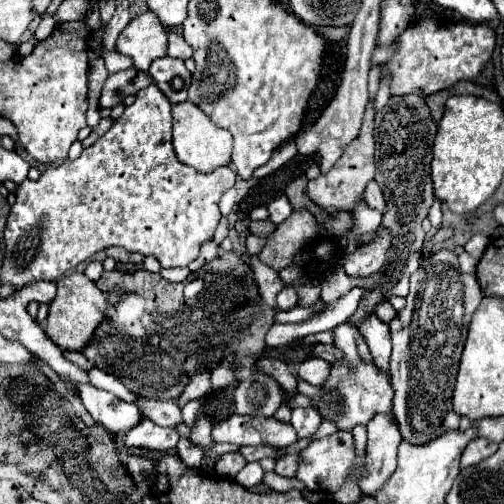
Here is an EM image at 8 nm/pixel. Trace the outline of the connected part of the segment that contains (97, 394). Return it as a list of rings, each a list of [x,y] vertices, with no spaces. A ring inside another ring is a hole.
[[[90,382],[76,384],[76,390],[86,410],[92,414],[92,418],[108,432],[120,434],[120,432],[134,428],[140,422],[138,408],[134,404],[120,400],[112,392],[98,390]]]

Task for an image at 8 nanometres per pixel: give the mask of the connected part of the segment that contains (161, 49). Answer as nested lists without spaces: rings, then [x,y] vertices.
[[[146,10],[132,18],[116,40],[116,50],[134,60],[138,70],[148,72],[156,58],[164,58],[168,50],[168,28],[158,22],[154,12]]]

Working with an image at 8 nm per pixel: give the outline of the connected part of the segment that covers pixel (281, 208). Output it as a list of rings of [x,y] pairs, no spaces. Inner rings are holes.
[[[278,196],[276,200],[272,200],[272,202],[268,204],[268,210],[270,210],[270,220],[272,220],[276,226],[282,224],[282,222],[292,214],[292,206],[290,206],[290,202],[288,202],[286,196]]]

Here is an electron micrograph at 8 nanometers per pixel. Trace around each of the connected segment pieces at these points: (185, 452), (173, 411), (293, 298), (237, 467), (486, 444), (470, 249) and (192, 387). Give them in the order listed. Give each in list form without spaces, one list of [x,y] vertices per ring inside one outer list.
[[[180,438],[178,446],[176,446],[180,458],[192,466],[192,468],[200,468],[200,462],[202,462],[202,456],[204,456],[204,450],[200,450],[198,446],[194,446],[188,438]]]
[[[138,398],[138,406],[142,408],[144,416],[154,420],[156,424],[162,424],[162,426],[182,424],[181,410],[174,400],[161,401]]]
[[[286,286],[286,288],[278,294],[278,308],[282,308],[282,310],[294,308],[296,302],[298,302],[298,296],[296,296],[296,292],[294,292],[292,286]]]
[[[230,452],[220,458],[216,464],[216,474],[224,478],[236,478],[236,474],[246,466],[246,460],[240,456],[240,452]]]
[[[476,438],[476,440],[472,440],[472,442],[466,446],[466,450],[464,450],[464,454],[462,454],[462,460],[460,460],[460,466],[462,466],[462,468],[474,466],[474,464],[486,460],[488,456],[492,456],[496,450],[498,450],[498,444],[496,444],[496,442],[492,442],[492,440],[488,440],[488,438]]]
[[[476,234],[474,239],[472,238],[466,243],[464,250],[470,254],[474,260],[480,260],[482,254],[484,254],[484,250],[486,250],[486,246],[488,246],[488,242],[490,242],[488,236],[484,236],[484,234]]]
[[[198,372],[198,376],[194,376],[194,378],[190,380],[190,384],[186,386],[184,394],[176,400],[178,406],[182,408],[188,400],[192,400],[192,398],[202,398],[206,392],[210,392],[210,376],[212,376],[212,372]]]

